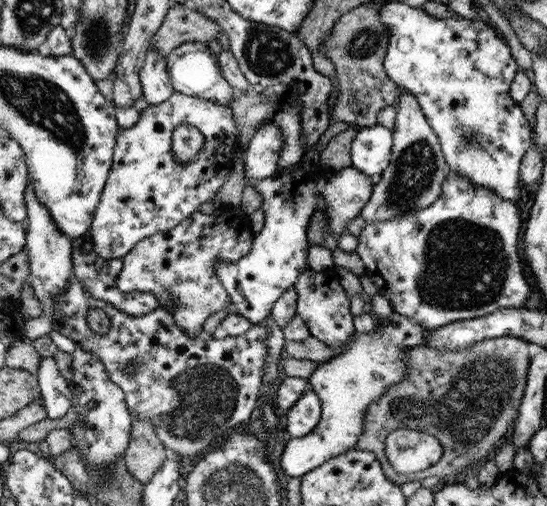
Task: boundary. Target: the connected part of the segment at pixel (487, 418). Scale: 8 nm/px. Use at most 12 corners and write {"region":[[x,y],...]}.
{"region":[[525,338],[406,353],[354,449],[391,483],[386,437],[440,441],[444,478],[494,457],[518,418]]}

